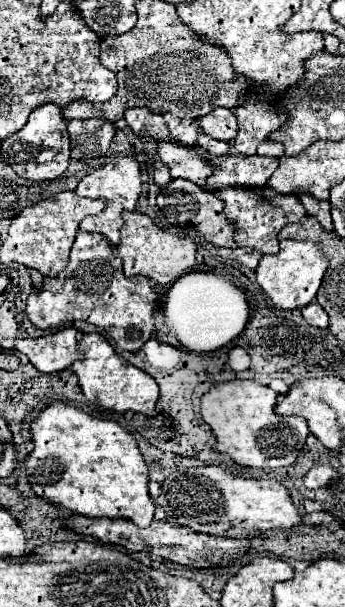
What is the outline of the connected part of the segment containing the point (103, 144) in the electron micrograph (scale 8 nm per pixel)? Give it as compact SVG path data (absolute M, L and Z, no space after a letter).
M85 119L69 121L67 131L71 139L71 157L79 161L91 161L107 153L115 135L115 125L101 119Z

